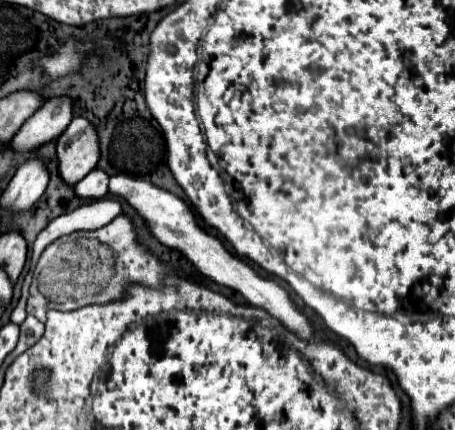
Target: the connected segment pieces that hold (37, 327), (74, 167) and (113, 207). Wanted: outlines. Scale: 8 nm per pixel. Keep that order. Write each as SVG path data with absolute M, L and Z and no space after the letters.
M28 315L26 321L20 325L20 339L18 339L18 345L16 345L16 349L4 359L2 367L6 369L20 353L24 353L26 349L30 349L30 347L42 337L42 333L44 333L44 323L40 323L36 317Z
M74 117L66 131L56 141L58 177L66 185L78 183L86 177L100 159L98 135L92 123L84 117Z
M104 197L104 199L90 201L90 203L78 207L72 213L56 217L54 221L48 223L46 229L42 229L38 233L38 237L34 241L34 247L32 247L32 265L36 265L40 253L50 243L54 243L58 237L70 235L70 233L76 233L76 231L96 231L96 229L108 225L120 213L122 213L120 203L112 197Z

